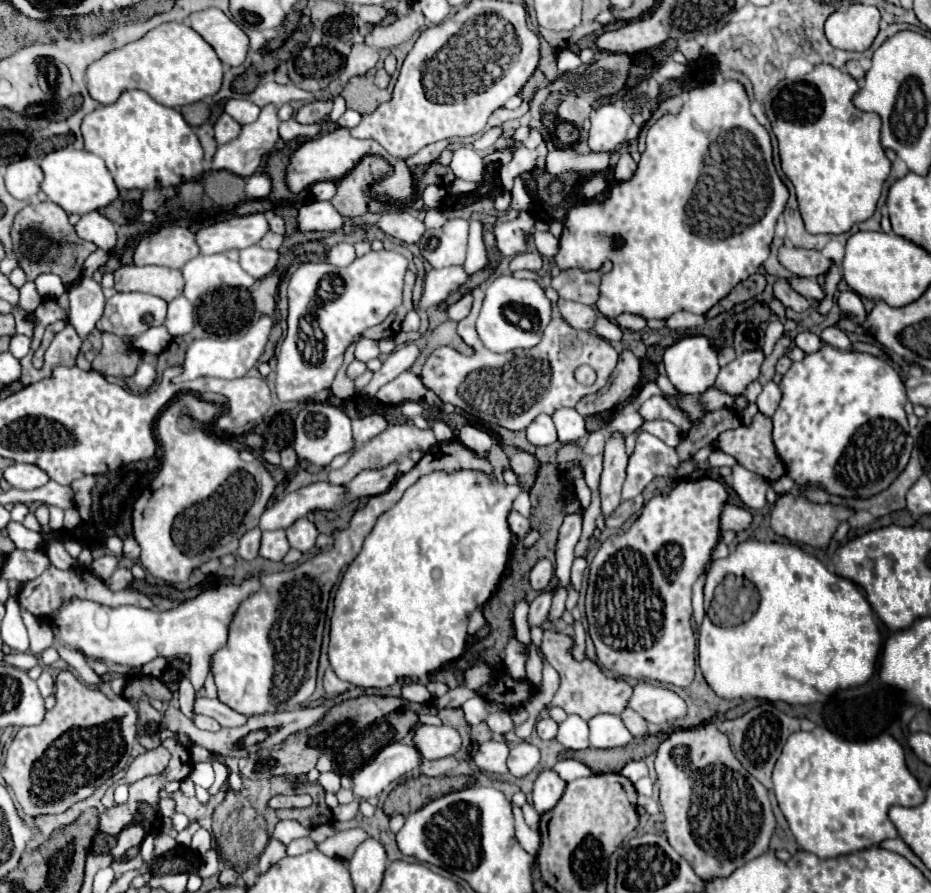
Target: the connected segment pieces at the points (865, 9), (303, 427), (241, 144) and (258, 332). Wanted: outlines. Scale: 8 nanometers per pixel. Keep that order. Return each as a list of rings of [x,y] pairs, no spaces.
[[[852,4],[836,10],[826,20],[826,38],[840,50],[868,50],[880,30],[880,10],[876,6]]]
[[[308,402],[296,418],[296,444],[298,458],[304,458],[318,466],[328,466],[334,456],[352,452],[356,446],[352,436],[352,420],[336,406],[328,402]]]
[[[272,104],[264,106],[260,112],[260,118],[252,124],[242,126],[242,132],[236,140],[224,146],[218,146],[212,162],[214,168],[228,170],[242,178],[256,174],[264,154],[268,154],[280,138],[278,126],[280,126],[280,118],[276,114],[276,106]]]
[[[262,316],[262,318],[252,321],[248,332],[242,336],[222,338],[222,336],[210,334],[204,340],[194,340],[186,350],[184,374],[180,376],[180,380],[196,380],[202,376],[214,376],[214,378],[224,378],[224,380],[242,378],[250,368],[254,368],[258,364],[258,358],[264,352],[264,346],[268,342],[268,336],[270,336],[270,330],[274,324],[274,318]]]

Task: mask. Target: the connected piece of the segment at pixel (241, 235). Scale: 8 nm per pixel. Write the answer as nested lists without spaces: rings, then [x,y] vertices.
[[[262,212],[245,216],[233,216],[230,220],[216,222],[196,234],[202,254],[228,252],[232,248],[248,248],[258,244],[264,234],[270,230],[268,220]]]

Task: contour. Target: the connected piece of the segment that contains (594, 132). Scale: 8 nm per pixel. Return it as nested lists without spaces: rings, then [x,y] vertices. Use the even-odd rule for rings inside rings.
[[[614,104],[600,106],[590,116],[590,132],[588,132],[588,148],[592,152],[614,150],[626,140],[626,132],[632,124],[632,116]]]

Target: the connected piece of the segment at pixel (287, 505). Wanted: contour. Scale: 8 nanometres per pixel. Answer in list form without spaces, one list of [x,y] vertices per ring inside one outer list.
[[[314,482],[296,492],[290,492],[268,506],[260,518],[260,530],[286,530],[298,518],[314,510],[332,510],[344,502],[344,488],[330,482]]]

